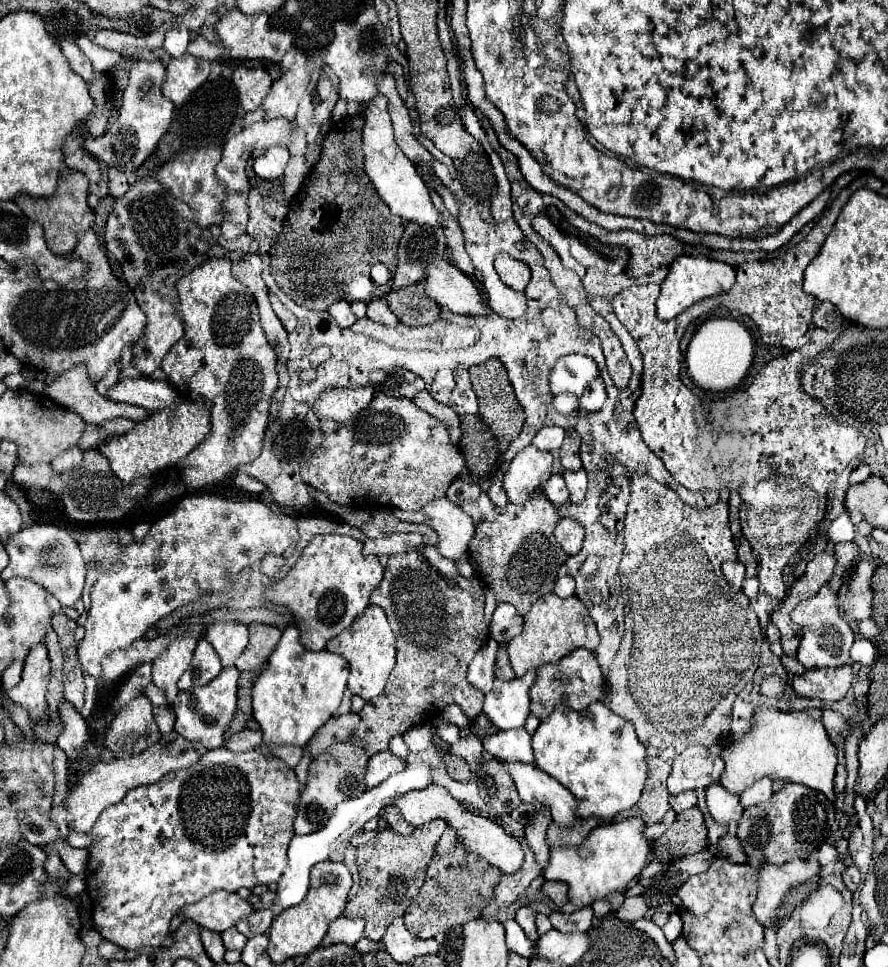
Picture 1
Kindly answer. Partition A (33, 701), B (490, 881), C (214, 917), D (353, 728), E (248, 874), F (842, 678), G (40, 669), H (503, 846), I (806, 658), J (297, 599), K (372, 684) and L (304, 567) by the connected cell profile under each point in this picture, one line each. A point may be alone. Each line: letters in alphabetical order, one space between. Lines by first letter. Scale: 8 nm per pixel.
A G
B
C
D
E
F
H
I
J L
K

